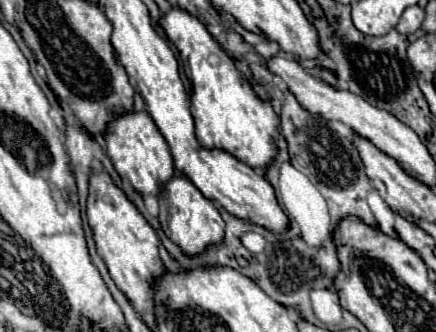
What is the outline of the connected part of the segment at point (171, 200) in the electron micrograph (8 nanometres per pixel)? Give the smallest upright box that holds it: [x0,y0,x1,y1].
[160,174,224,256]

